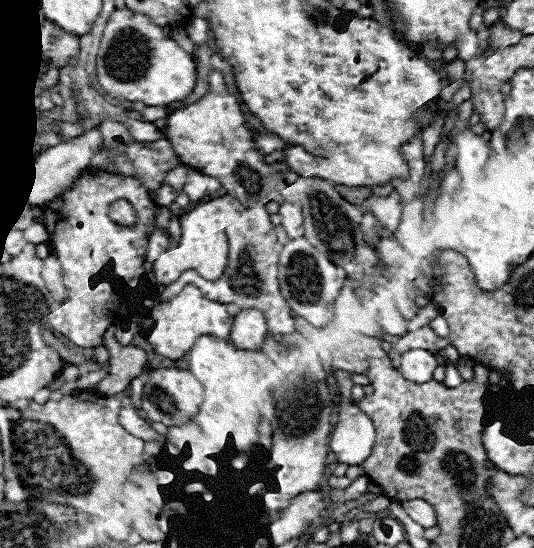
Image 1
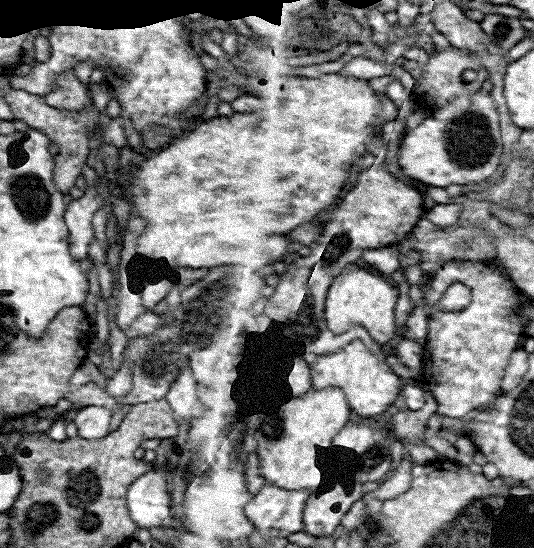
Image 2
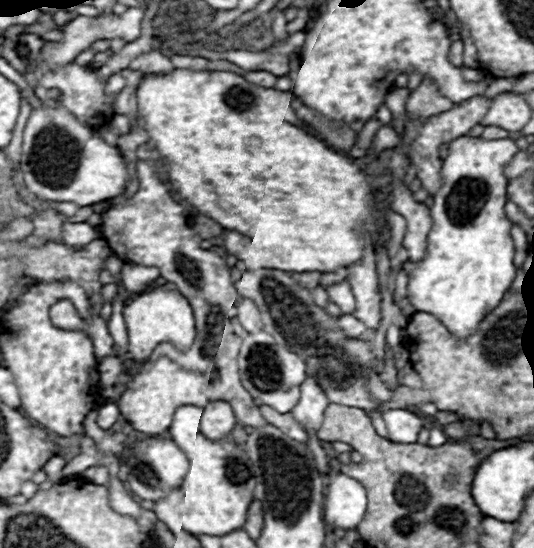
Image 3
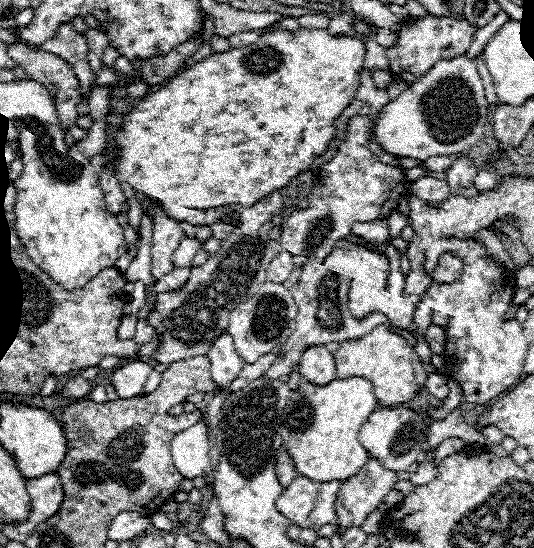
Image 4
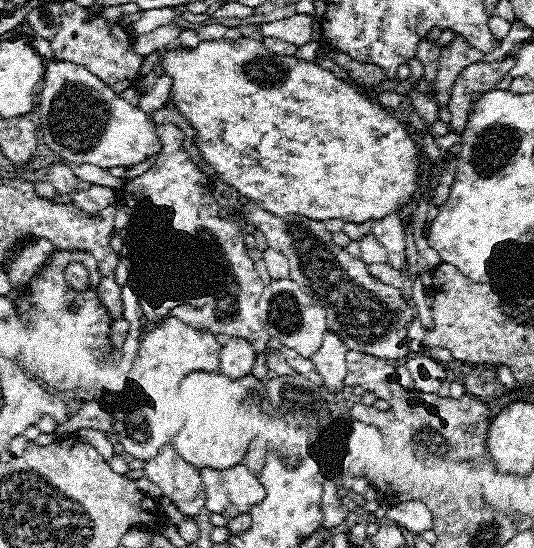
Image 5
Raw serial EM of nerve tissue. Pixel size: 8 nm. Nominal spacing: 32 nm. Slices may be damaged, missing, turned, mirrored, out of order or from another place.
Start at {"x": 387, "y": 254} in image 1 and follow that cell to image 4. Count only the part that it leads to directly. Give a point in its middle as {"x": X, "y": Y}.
{"x": 180, "y": 276}

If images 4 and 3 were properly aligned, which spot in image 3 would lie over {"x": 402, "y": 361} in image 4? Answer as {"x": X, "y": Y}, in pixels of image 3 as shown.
{"x": 142, "y": 390}

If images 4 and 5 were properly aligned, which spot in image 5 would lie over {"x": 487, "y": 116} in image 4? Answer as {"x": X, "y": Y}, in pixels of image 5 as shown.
{"x": 38, "y": 125}

